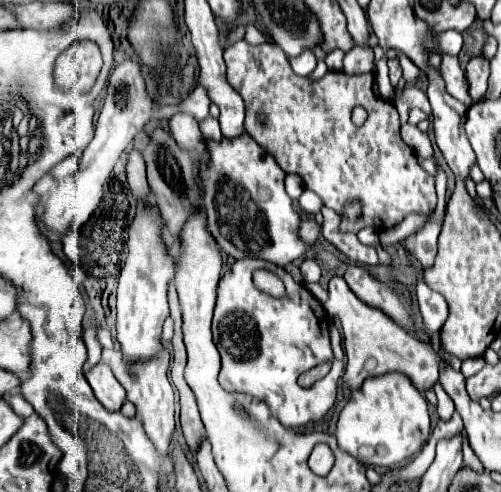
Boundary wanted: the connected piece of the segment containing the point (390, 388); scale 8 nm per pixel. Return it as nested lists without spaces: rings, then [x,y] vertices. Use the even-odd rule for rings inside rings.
[[[402,373],[370,377],[360,389],[352,391],[336,427],[336,439],[344,451],[364,465],[380,465],[388,469],[414,457],[424,447],[428,437],[428,401]]]

